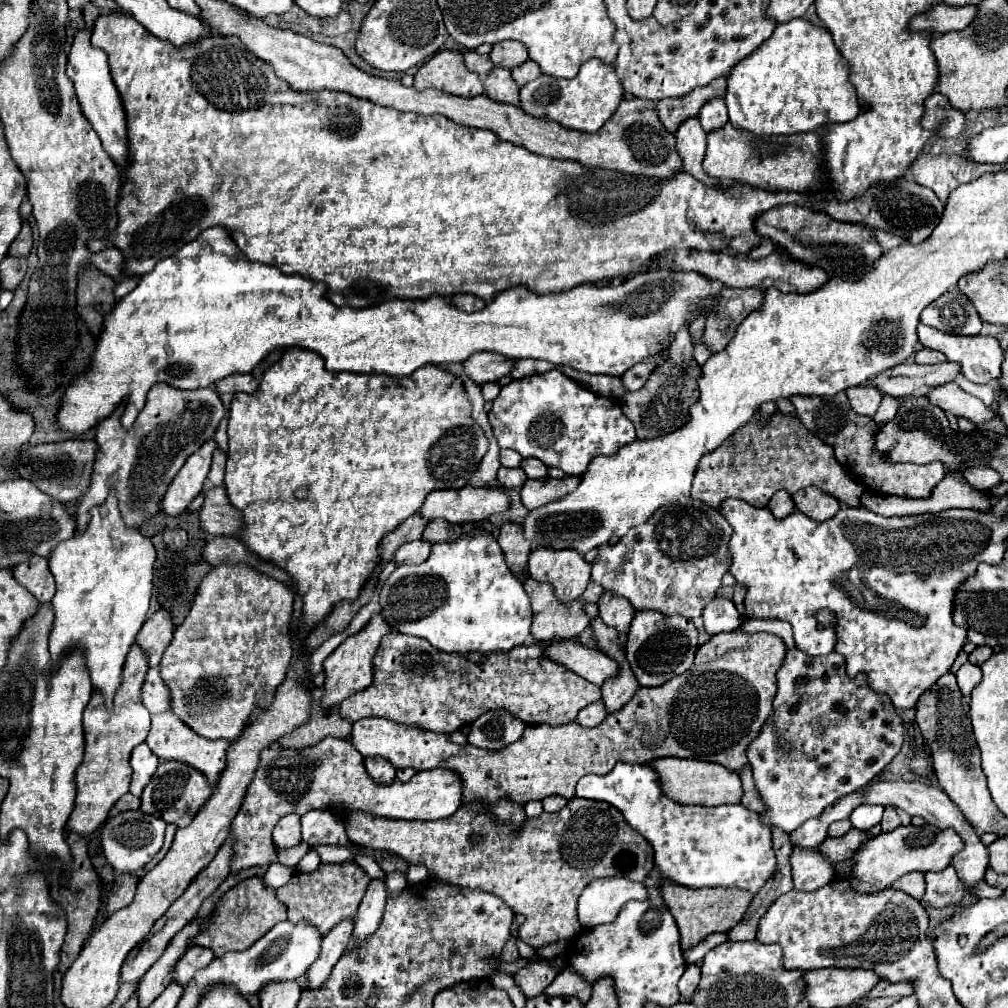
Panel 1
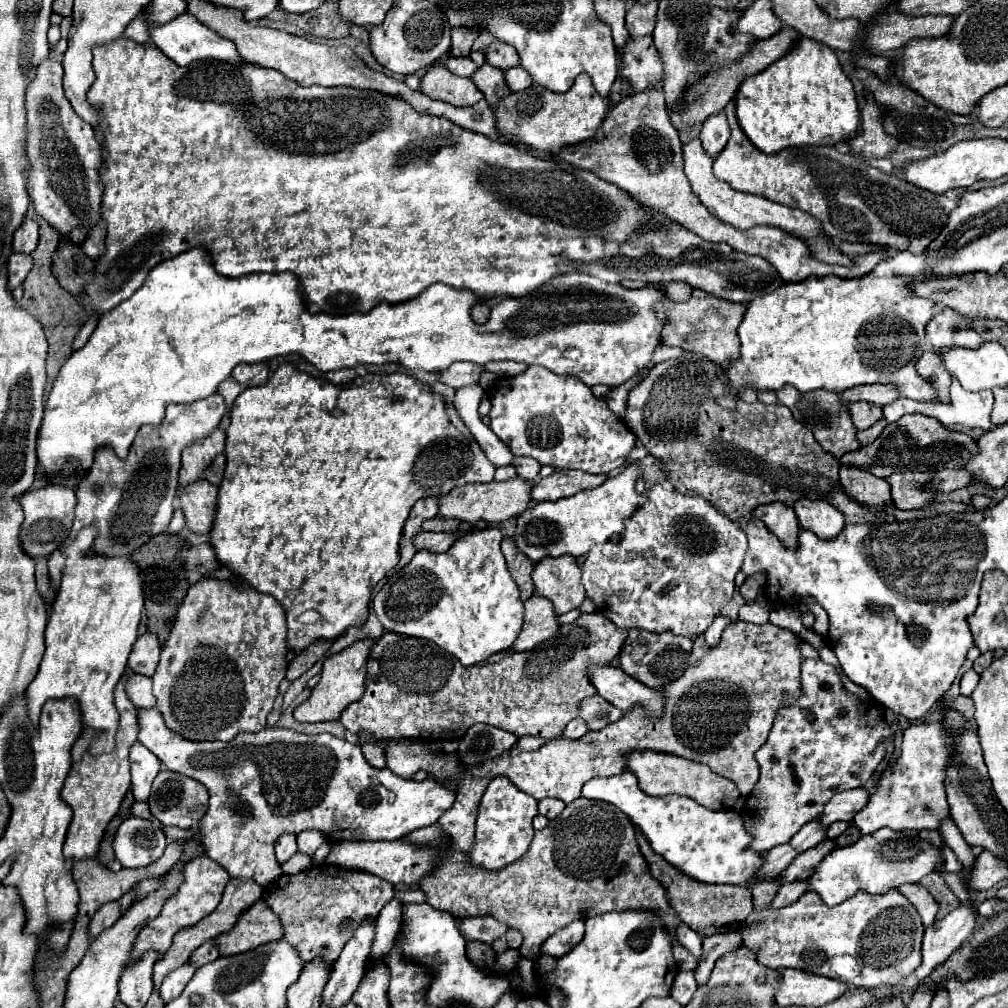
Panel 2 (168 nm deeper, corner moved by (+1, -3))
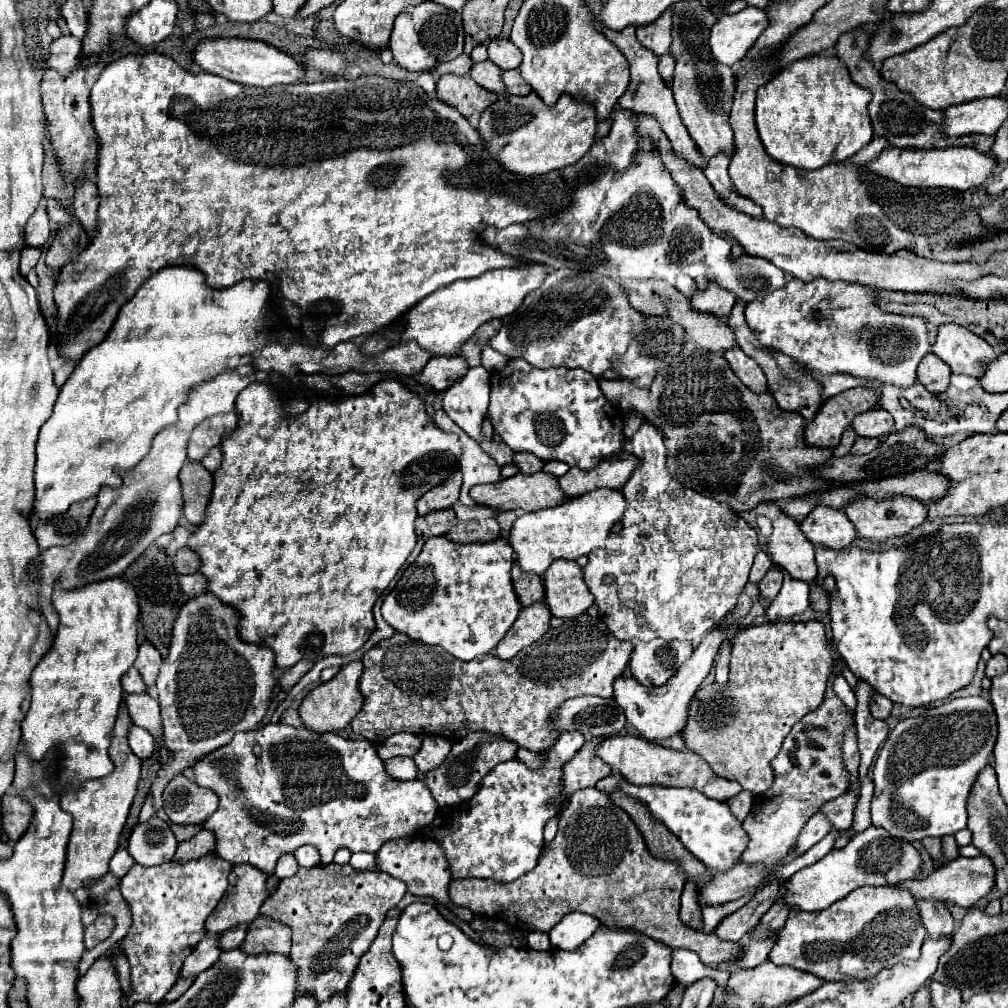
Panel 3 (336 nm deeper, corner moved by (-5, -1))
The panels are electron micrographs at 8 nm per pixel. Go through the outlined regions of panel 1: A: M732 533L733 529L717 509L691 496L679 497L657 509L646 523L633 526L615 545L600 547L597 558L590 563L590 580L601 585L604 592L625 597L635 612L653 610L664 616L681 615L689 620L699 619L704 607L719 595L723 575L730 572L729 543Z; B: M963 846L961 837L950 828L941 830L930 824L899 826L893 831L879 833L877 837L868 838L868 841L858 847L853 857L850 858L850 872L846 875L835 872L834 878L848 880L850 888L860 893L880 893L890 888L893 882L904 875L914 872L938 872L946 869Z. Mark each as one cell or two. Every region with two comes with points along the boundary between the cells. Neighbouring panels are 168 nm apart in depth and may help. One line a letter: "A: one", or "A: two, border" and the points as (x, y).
A: one
B: one

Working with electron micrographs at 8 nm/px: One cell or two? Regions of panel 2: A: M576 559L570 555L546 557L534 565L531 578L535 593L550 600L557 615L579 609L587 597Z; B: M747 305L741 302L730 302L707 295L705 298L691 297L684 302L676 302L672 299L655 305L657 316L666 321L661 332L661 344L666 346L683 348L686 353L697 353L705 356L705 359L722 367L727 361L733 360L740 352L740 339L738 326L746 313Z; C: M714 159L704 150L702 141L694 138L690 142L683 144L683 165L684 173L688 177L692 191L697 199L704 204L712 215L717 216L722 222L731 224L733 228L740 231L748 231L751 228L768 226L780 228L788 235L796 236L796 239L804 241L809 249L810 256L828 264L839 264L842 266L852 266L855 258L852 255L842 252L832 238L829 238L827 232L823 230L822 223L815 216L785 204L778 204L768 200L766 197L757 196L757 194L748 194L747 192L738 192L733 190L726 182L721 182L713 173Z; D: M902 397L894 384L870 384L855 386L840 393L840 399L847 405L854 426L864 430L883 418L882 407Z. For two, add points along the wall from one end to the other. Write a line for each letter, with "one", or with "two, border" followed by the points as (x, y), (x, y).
A: one
B: one
C: one
D: two, border (846, 404), (856, 400), (865, 400), (877, 403), (881, 407)

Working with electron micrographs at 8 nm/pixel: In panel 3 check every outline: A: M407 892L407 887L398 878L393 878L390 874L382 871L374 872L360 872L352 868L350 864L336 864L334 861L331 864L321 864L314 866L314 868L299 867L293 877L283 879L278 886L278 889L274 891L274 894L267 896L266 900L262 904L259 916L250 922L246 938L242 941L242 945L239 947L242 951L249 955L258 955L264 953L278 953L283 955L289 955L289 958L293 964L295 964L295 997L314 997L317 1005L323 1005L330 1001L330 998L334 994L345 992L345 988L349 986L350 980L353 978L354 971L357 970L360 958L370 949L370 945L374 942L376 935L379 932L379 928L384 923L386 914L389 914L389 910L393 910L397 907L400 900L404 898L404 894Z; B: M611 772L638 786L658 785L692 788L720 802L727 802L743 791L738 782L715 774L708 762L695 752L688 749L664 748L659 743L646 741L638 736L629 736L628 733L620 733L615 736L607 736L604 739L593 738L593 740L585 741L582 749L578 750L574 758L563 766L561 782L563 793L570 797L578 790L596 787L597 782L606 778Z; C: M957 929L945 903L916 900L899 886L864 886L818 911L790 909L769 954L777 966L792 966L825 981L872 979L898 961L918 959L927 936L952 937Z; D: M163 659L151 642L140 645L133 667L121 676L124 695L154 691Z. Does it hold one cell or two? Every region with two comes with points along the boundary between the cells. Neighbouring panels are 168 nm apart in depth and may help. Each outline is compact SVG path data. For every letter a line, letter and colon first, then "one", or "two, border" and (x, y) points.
A: two, border (259, 915), (266, 915), (282, 921), (291, 929), (289, 954)
B: two, border (601, 739), (594, 747), (594, 752), (612, 771)
C: two, border (916, 900), (915, 903), (921, 924), (928, 935)
D: two, border (133, 667), (137, 670), (141, 680), (149, 690)

